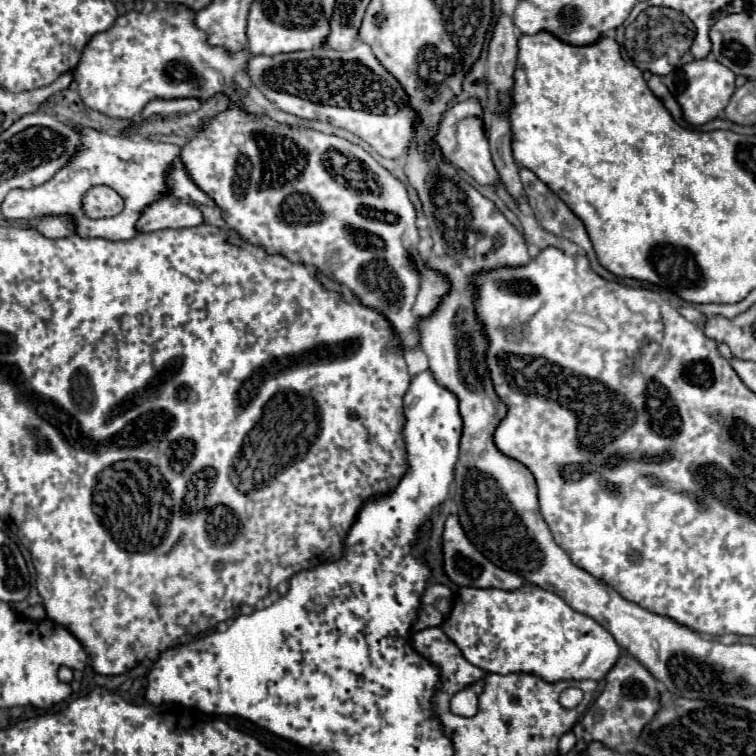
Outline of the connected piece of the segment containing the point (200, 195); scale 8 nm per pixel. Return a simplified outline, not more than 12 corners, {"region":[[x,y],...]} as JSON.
{"region":[[180,159],[168,173],[170,193],[178,199],[214,205],[188,177]]}

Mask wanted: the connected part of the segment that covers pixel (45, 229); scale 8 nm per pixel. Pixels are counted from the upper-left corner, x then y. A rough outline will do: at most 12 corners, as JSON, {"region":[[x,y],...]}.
{"region":[[46,217],[40,233],[52,239],[74,233],[72,217]]}

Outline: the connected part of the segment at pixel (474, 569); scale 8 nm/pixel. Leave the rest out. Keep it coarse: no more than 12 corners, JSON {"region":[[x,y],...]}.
{"region":[[448,517],[444,571],[460,587],[522,587],[522,577],[492,565]]}

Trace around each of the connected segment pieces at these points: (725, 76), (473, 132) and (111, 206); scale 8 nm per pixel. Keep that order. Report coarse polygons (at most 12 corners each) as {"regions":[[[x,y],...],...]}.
{"regions":[[[716,59],[676,67],[662,83],[690,125],[716,119],[736,75]],[[482,105],[450,107],[436,141],[480,185],[498,185]],[[106,185],[92,187],[82,197],[90,219],[114,217],[124,203]]]}

